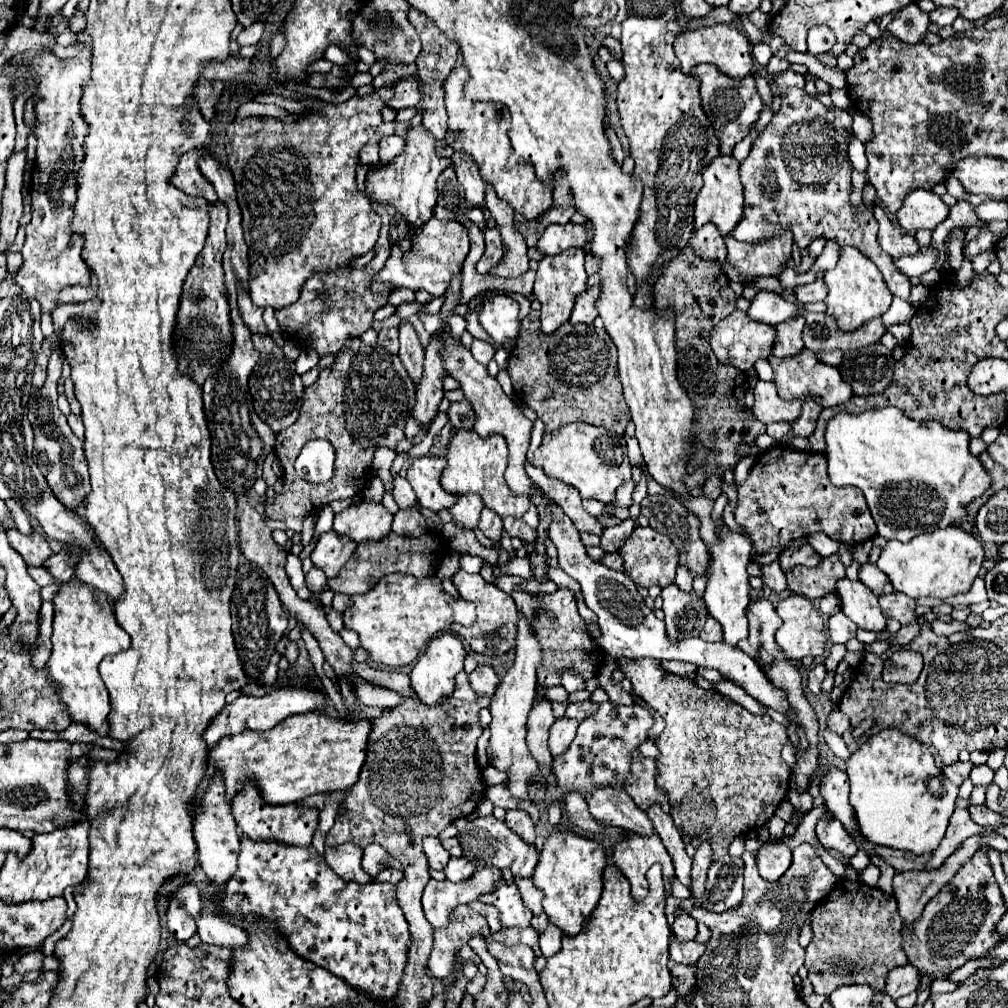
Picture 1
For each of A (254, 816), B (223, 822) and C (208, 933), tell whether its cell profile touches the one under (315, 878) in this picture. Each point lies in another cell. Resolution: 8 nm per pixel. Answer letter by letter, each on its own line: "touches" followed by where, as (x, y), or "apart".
A: touches (274, 842)
B: touches (237, 862)
C: touches (226, 921)

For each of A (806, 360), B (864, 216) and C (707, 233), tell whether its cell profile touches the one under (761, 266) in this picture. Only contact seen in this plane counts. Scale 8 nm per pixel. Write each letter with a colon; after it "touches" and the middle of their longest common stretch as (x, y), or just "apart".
A: apart
B: touches (766, 238)
C: touches (725, 247)

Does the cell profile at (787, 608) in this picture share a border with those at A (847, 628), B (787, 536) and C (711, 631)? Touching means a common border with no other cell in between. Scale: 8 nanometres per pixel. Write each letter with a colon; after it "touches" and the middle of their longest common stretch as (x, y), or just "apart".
A: touches (826, 635)
B: apart
C: apart

